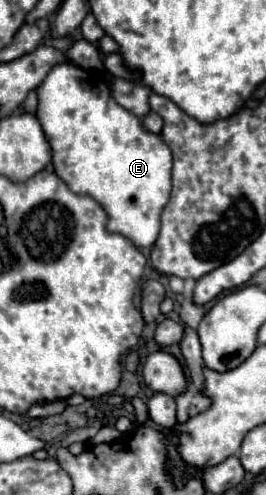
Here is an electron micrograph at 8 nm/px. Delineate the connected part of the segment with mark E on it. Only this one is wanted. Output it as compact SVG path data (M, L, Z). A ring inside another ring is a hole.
M65 61L55 65L45 81L37 89L39 107L37 119L43 127L45 139L53 149L55 173L75 191L93 197L107 213L107 231L119 233L133 241L137 247L151 247L159 235L159 217L171 195L171 169L173 157L165 141L143 129L141 119L123 109L111 95L107 81L97 73L81 69L79 65Z

